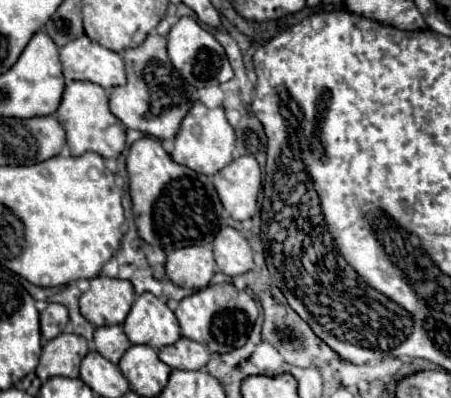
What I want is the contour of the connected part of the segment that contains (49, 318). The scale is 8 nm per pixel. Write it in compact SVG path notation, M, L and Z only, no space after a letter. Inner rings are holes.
M48 304L46 310L40 312L40 330L46 340L58 336L68 322L68 308L62 304Z

